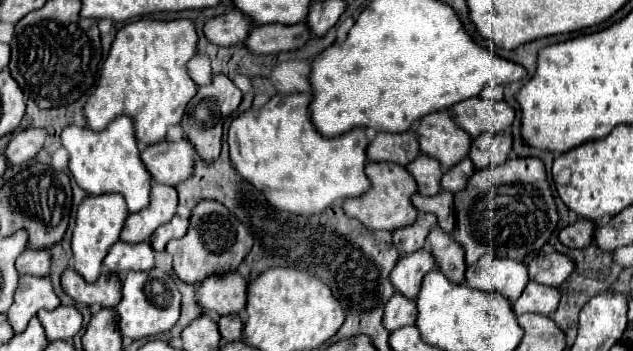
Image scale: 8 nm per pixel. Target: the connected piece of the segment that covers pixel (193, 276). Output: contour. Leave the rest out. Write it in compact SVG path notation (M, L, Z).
M201 200L191 212L187 234L181 240L167 244L167 252L173 256L173 270L179 280L187 284L199 284L205 276L235 272L253 246L249 230L219 202Z

